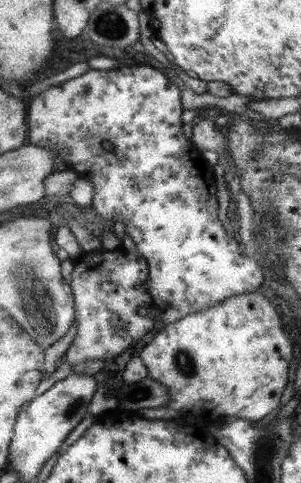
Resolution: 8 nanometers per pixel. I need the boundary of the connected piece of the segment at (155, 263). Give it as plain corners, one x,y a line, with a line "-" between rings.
123,66
123,68
113,68
109,70
98,70
89,68
85,74
67,80
59,86
53,86
43,91
39,95
28,96
27,101
27,143
35,146
49,147
55,149
60,158
63,158
72,167
79,167
83,173
83,178
93,182
94,195
92,207
95,212
107,220
119,221
125,224
126,233
133,239
134,249
146,260
149,269
149,289
148,296
151,297
151,305
158,311
157,319
164,324
171,324
175,320
181,320
184,316
195,314
202,310
207,310
236,294
245,294
258,289
263,282
263,271
254,258
247,258
242,255
242,245
237,236
227,234
218,214
218,198
215,174
213,166
205,159
202,153
187,140
183,134
181,121
181,91
175,83
169,81
168,72
151,66

